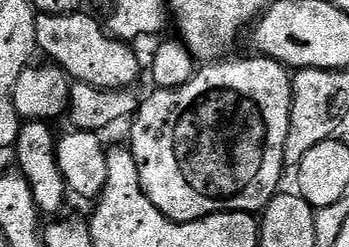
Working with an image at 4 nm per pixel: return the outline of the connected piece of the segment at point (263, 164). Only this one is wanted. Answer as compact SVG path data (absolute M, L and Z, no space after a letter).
M251 55L245 61L228 61L232 59L222 59L217 63L208 63L203 67L197 68L194 79L190 79L190 83L186 83L186 87L178 87L177 89L156 89L153 92L153 97L145 96L140 103L140 109L136 116L131 118L130 126L132 125L132 142L130 148L134 155L134 163L138 163L138 175L142 183L142 191L150 199L150 203L154 203L154 207L158 207L158 211L162 211L162 215L166 215L171 221L200 221L203 217L209 217L215 213L250 213L253 215L259 214L261 211L272 202L272 198L276 196L278 190L281 188L280 176L286 172L284 163L284 148L286 147L286 131L290 127L290 107L292 106L292 79L289 70L285 66L280 65L274 59L269 57L261 57L259 55Z

